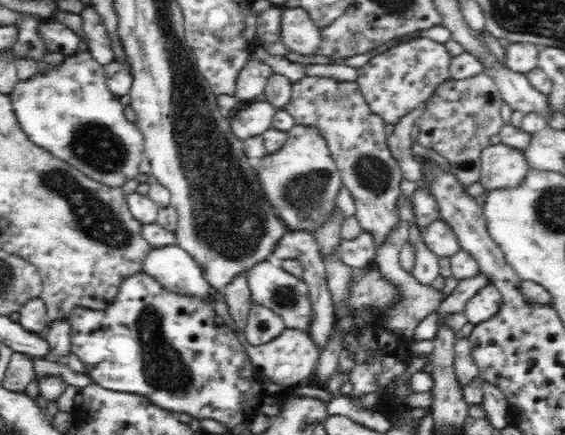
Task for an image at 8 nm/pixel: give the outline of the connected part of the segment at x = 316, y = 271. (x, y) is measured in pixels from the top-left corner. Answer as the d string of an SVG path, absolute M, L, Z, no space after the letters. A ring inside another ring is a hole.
M308 228L291 229L283 236L281 242L277 244L274 254L281 259L296 259L301 264L303 268L302 280L305 280L309 286L315 312L315 315L313 315L314 322L309 332L317 342L317 345L323 348L325 340L327 340L327 334L331 330L331 324L333 324L333 301L331 301L331 293L329 293L329 288L327 287L325 264L317 242L316 232Z

